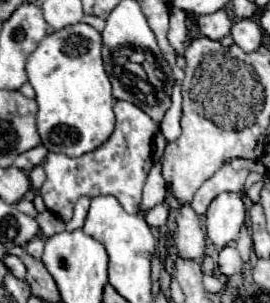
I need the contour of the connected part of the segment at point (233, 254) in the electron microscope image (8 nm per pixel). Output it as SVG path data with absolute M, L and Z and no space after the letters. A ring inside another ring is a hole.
M223 247L219 251L217 263L219 263L219 271L227 277L235 275L235 273L241 273L241 269L243 269L243 261L241 261L239 251L235 247Z

